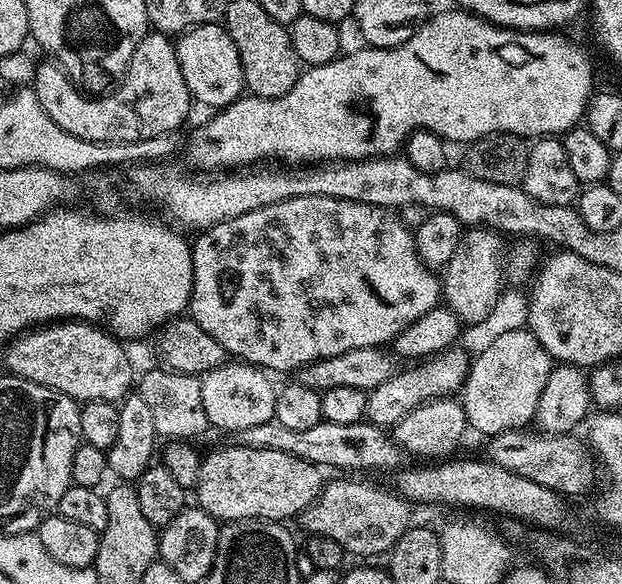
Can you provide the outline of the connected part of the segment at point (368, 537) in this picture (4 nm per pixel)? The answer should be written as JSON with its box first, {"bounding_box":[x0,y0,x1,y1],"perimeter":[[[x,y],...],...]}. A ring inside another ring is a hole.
{"bounding_box":[300,478,412,557],"perimeter":[[[338,478],[323,483],[322,493],[302,511],[300,523],[306,534],[332,538],[351,557],[385,557],[396,542],[412,527],[412,505],[393,487],[369,484],[366,478]]]}

